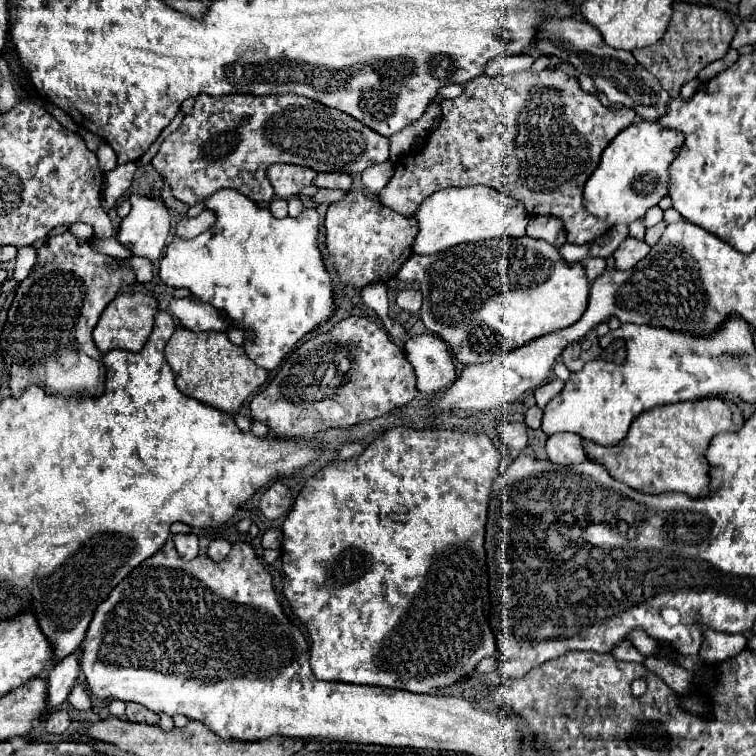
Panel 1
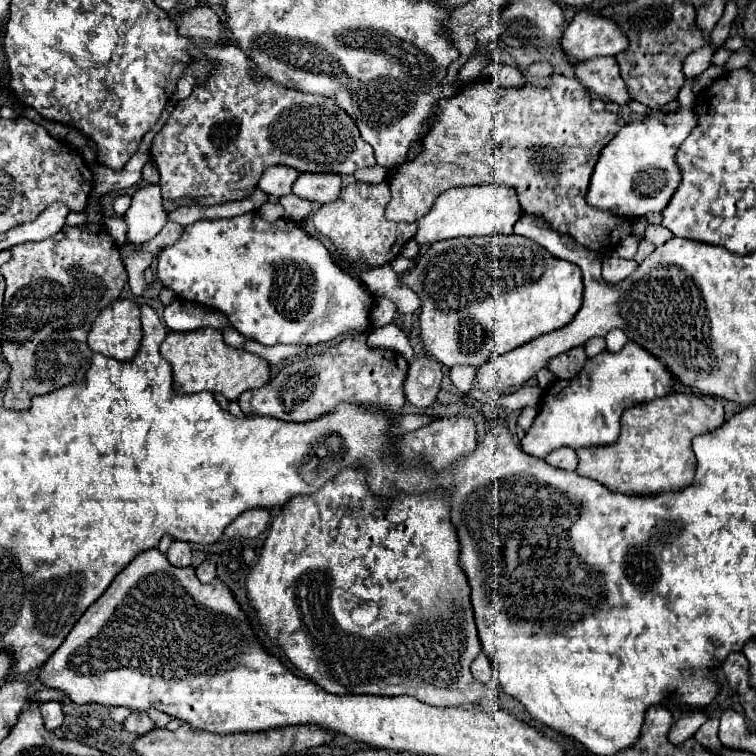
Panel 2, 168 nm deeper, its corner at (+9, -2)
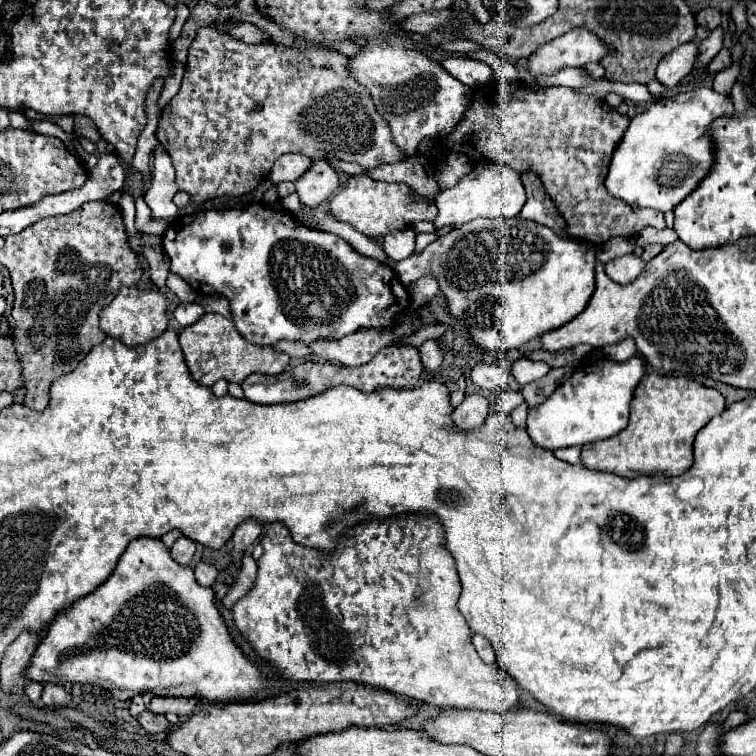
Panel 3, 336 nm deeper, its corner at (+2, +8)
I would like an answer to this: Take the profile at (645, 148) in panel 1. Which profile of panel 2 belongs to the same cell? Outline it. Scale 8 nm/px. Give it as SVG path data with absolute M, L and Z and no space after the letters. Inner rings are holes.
M678 108L666 116L644 116L626 124L602 150L594 168L586 200L590 206L610 210L618 216L638 218L648 212L662 212L680 184L676 152L696 126L692 108Z

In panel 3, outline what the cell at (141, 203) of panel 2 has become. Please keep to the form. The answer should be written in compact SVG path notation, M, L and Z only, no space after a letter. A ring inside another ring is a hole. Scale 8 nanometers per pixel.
M157 146L153 154L155 154L155 162L153 162L151 184L143 198L151 208L151 214L155 220L171 222L179 216L179 208L173 204L173 196L177 194L175 168L171 164L169 154L161 146Z

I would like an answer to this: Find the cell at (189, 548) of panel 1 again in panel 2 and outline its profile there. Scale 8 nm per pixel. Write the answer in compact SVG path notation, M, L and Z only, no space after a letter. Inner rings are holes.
M174 540L172 546L170 546L170 550L168 550L168 560L170 560L170 564L174 564L178 568L190 566L190 560L192 560L190 544L188 542L180 542L180 540Z

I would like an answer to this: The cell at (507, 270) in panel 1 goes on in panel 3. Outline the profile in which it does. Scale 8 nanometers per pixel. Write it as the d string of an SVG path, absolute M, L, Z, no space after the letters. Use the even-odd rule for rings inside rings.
M519 216L513 220L471 220L469 224L453 228L449 234L437 238L431 246L423 250L423 254L413 254L393 266L399 282L409 286L411 282L431 276L439 282L439 290L445 298L447 312L463 322L469 332L473 346L481 348L483 352L495 350L511 350L527 344L529 340L539 338L541 334L555 330L577 314L581 314L595 290L595 246L579 240L563 240L557 234L541 226L537 222L521 220ZM509 250L517 252L521 260L515 264L507 264L503 270L503 256Z

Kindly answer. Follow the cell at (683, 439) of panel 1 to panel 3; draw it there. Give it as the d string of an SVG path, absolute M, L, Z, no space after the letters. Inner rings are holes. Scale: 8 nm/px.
M649 372L635 388L627 428L613 438L585 444L581 462L595 472L609 472L621 478L655 474L679 476L693 464L695 434L723 410L725 396L715 388L707 388L685 376L671 378Z

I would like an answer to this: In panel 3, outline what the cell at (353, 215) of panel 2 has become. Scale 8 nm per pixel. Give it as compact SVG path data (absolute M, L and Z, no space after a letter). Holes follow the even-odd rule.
M351 176L341 192L337 192L329 202L329 212L357 232L377 240L391 232L399 232L409 228L419 220L435 220L437 206L429 202L415 202L409 198L411 188L403 182L379 182L369 176Z

